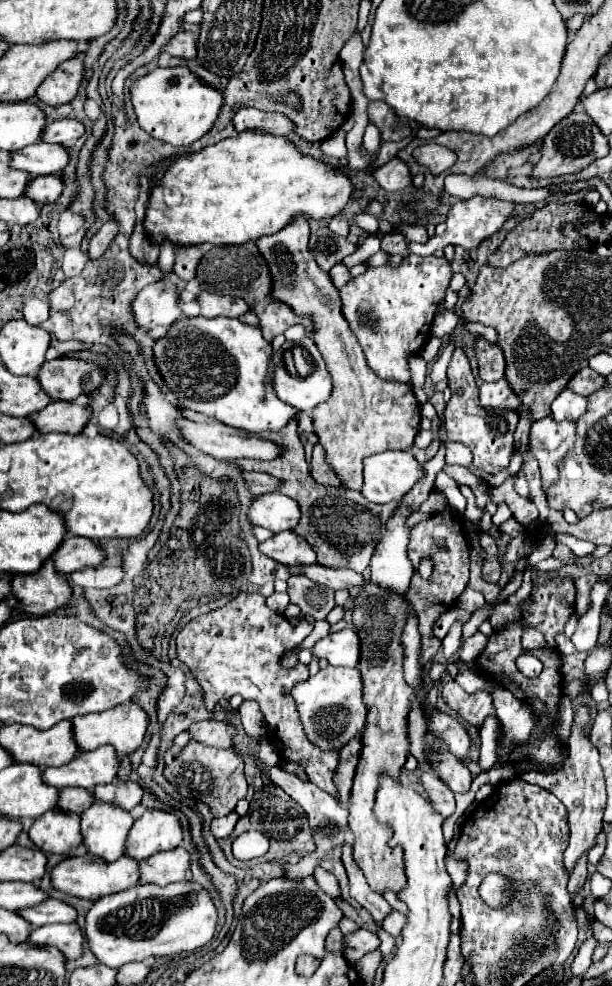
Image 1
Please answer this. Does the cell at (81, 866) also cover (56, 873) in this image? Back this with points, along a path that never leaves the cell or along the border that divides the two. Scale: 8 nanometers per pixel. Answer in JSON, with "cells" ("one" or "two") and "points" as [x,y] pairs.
{"cells":"one","points":[[70,875]]}

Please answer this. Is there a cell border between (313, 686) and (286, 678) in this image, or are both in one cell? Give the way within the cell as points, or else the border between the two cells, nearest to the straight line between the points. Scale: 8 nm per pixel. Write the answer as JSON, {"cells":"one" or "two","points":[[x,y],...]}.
{"cells":"two","points":[[309,676],[305,681],[294,685],[291,690],[291,696],[296,702],[304,733],[322,751],[339,750]]}

